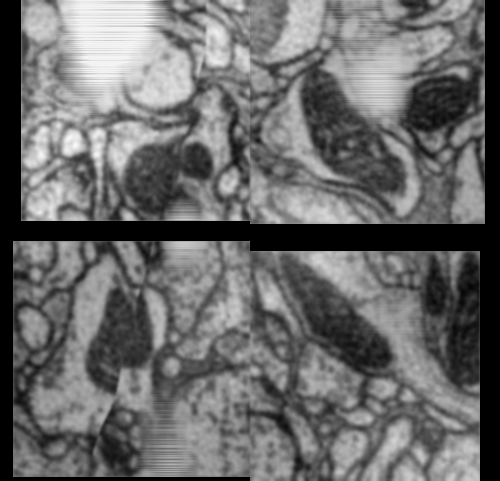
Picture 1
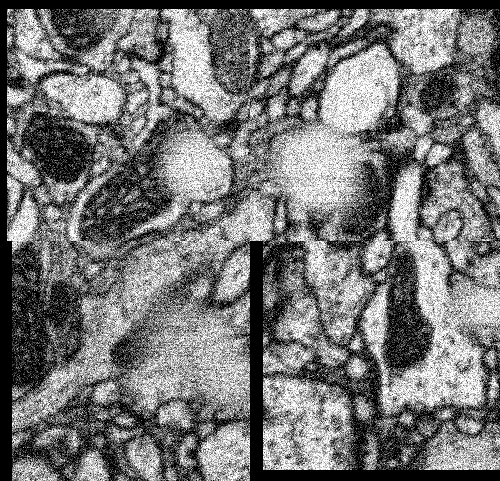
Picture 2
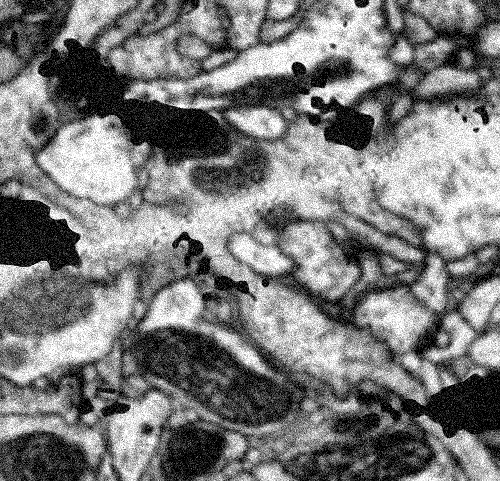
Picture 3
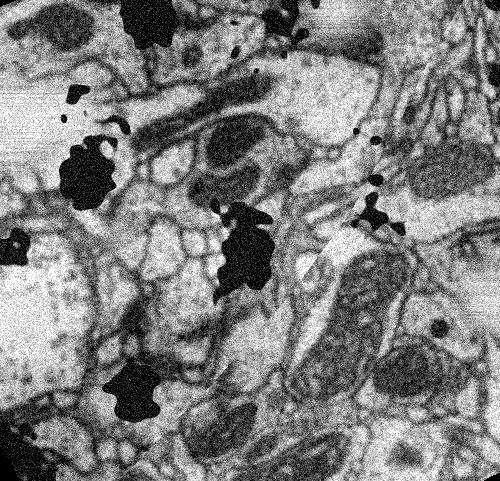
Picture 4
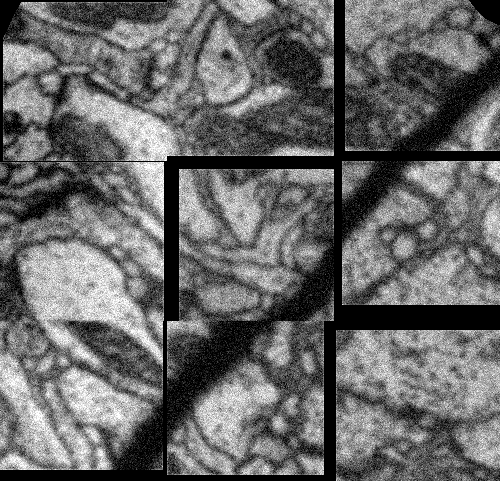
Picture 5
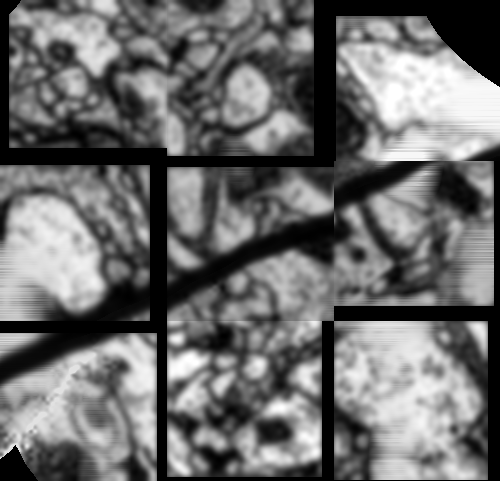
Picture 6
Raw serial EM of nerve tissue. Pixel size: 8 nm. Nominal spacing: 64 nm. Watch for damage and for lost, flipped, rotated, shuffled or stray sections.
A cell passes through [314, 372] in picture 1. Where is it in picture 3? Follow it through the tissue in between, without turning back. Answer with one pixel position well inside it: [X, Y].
[395, 317]

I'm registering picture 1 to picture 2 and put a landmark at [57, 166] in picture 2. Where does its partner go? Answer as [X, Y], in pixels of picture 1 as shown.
[436, 125]

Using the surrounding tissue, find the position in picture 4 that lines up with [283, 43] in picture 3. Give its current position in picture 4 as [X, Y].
[111, 107]

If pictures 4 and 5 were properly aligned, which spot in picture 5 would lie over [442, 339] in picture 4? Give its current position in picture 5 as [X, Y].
[231, 46]

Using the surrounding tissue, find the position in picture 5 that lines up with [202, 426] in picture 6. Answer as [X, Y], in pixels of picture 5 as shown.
[248, 432]

